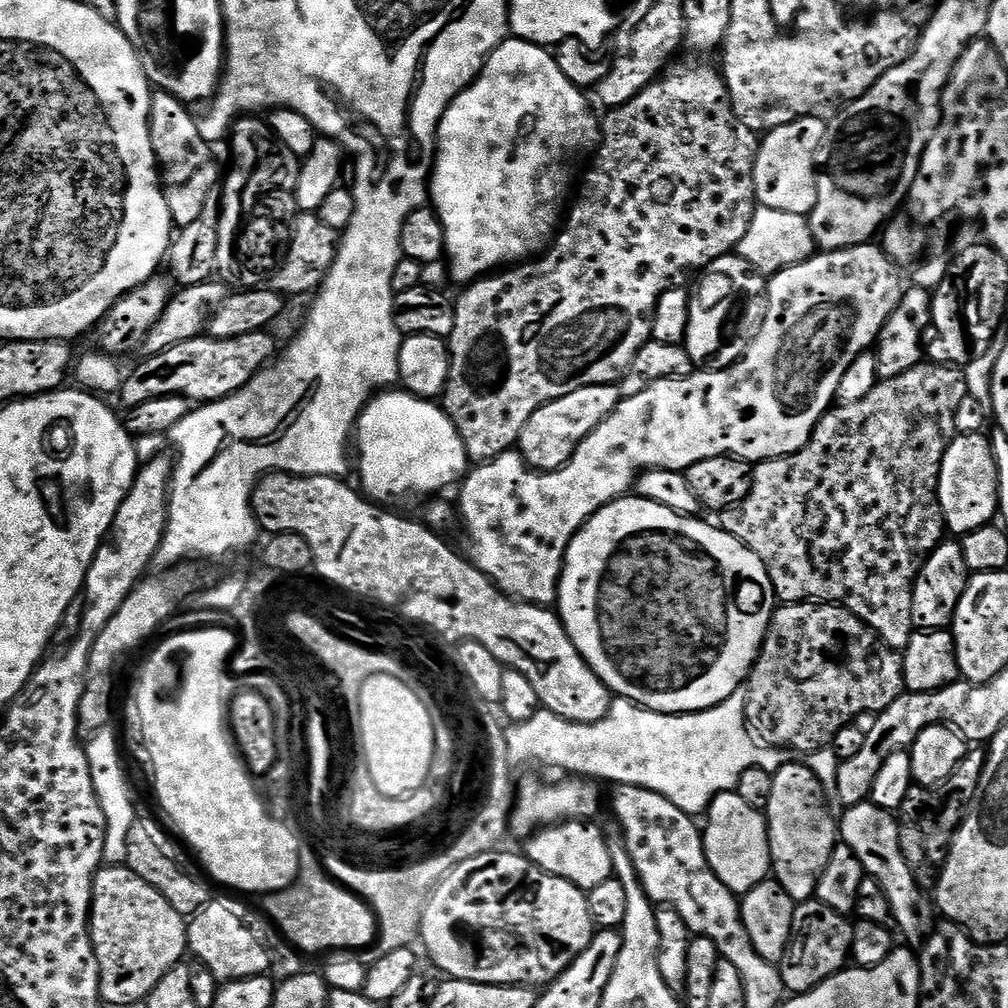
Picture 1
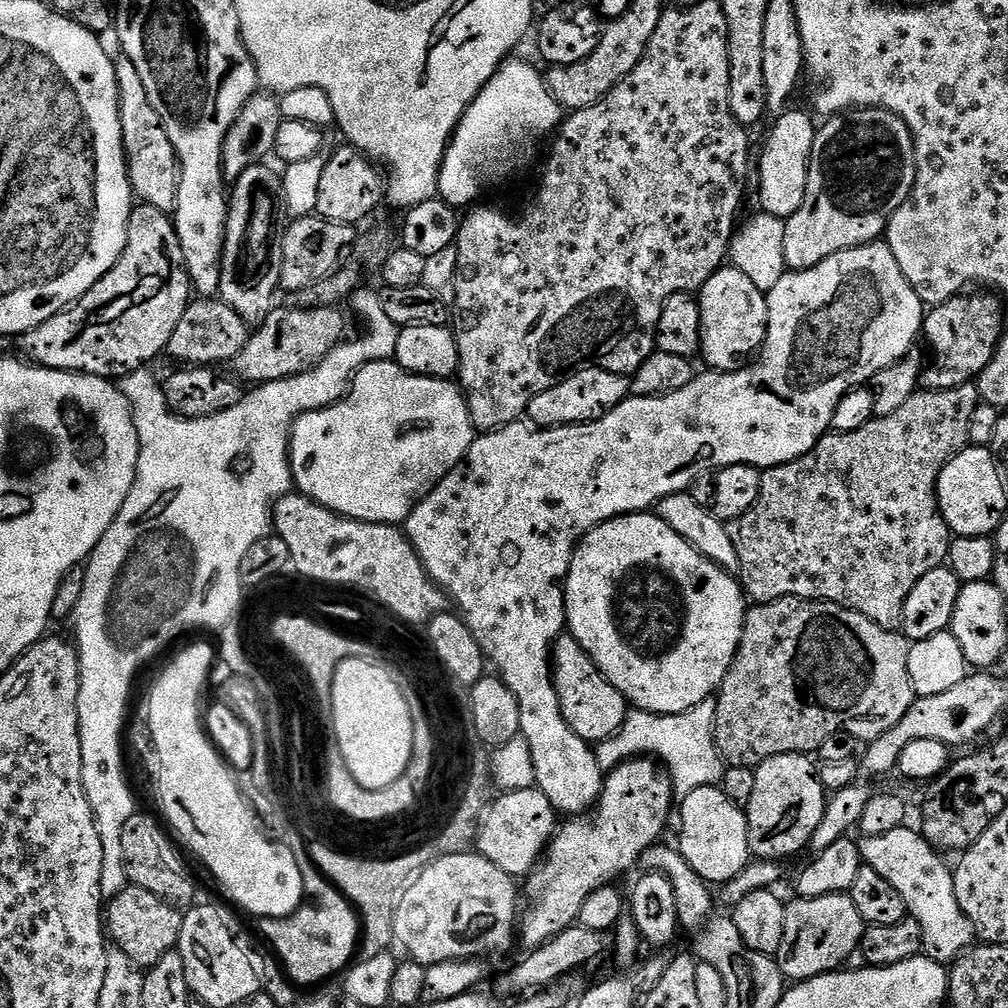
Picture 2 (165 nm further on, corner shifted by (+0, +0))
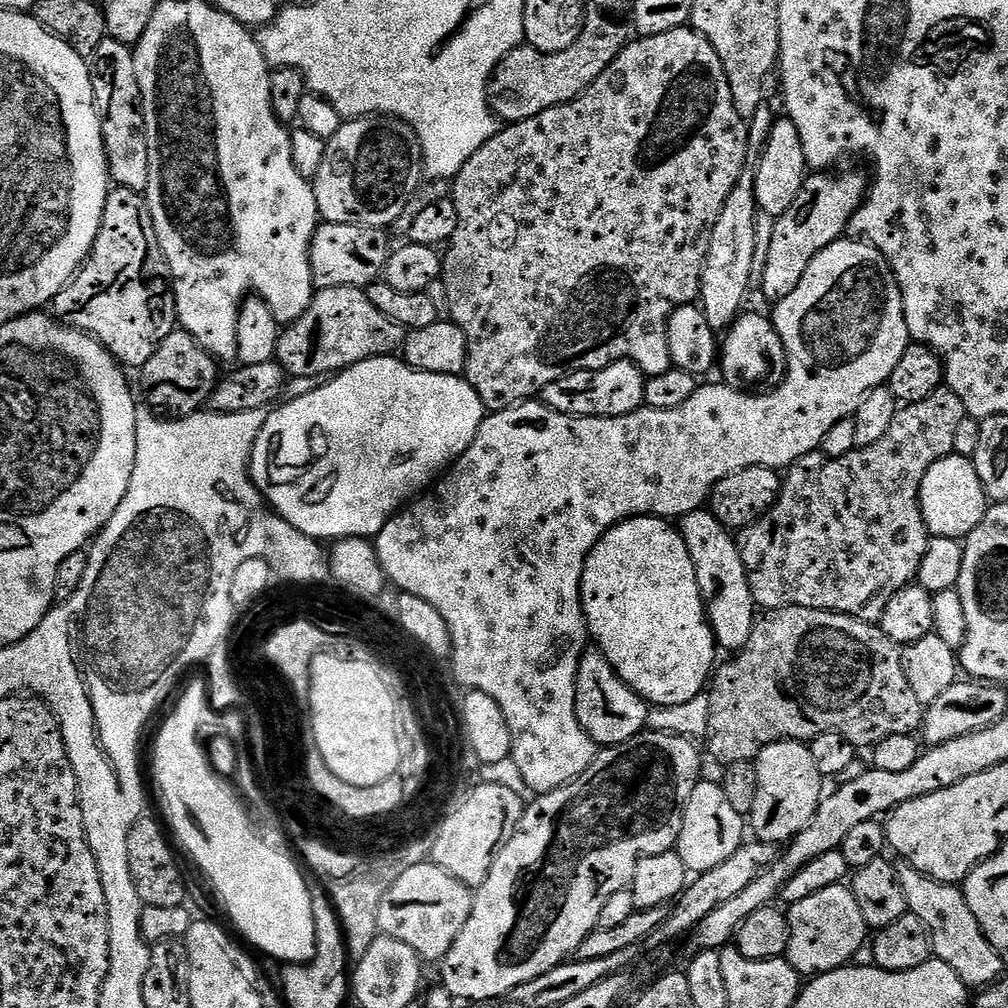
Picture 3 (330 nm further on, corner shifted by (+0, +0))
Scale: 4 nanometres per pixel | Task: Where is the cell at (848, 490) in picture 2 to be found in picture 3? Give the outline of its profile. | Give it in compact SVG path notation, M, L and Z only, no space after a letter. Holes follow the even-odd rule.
M942 386L930 394L930 398L922 398L922 402L905 404L899 409L890 422L890 430L886 430L883 438L878 438L874 446L865 448L855 447L852 451L841 456L825 456L817 450L798 458L793 464L788 465L780 482L780 493L774 502L774 506L762 518L758 518L750 526L739 529L736 536L736 545L742 554L742 566L746 566L746 574L750 582L750 594L754 598L757 609L785 608L786 606L806 606L814 610L826 610L827 612L841 612L847 616L853 616L859 620L879 622L886 610L886 602L898 594L898 590L907 588L920 575L922 558L926 556L926 546L930 539L930 533L926 522L922 518L920 509L920 491L922 490L922 478L926 478L926 470L934 466L942 458L953 455L954 437L958 425L966 418L962 398L954 394L947 386Z

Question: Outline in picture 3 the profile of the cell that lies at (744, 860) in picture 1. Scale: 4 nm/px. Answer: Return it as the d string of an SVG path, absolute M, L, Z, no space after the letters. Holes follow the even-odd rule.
M701 782L694 786L694 794L690 794L690 802L686 802L686 810L682 818L682 834L675 851L688 867L689 873L699 874L706 870L714 870L714 866L726 862L734 850L746 839L746 820L734 806L730 806L730 798L726 798L723 787L719 783Z

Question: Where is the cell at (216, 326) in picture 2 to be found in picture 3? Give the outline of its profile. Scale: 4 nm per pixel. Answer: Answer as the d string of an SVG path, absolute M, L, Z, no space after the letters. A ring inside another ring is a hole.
M173 330L154 350L154 358L139 369L140 384L144 387L143 403L157 416L183 418L201 411L211 401L218 383L218 361L196 341L189 332Z

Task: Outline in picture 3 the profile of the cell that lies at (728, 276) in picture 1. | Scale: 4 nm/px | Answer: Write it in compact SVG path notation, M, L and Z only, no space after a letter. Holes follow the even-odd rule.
M741 311L736 321L723 333L722 343L718 348L718 372L721 372L723 383L730 388L737 388L740 392L749 394L763 394L771 392L784 380L788 369L786 350L782 346L782 338L777 334L776 328L767 315L759 316L756 312Z

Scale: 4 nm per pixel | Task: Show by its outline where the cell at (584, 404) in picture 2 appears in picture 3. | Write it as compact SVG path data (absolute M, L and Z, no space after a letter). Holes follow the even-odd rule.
M626 360L616 361L605 369L566 374L543 388L539 399L547 408L567 416L625 416L645 407L645 383L646 377L637 365Z

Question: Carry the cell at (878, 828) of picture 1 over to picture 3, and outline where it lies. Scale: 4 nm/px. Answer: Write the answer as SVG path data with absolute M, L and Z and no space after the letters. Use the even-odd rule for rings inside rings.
M905 863L897 867L896 873L902 894L906 894L908 911L918 914L918 918L926 922L926 930L930 930L935 959L946 962L946 966L950 966L950 970L954 970L954 974L958 974L958 978L962 978L970 990L983 990L1005 975L1006 966L998 950L990 946L978 926L978 918L974 918L974 910L970 910L963 891L957 885L932 880L914 870L914 866Z

